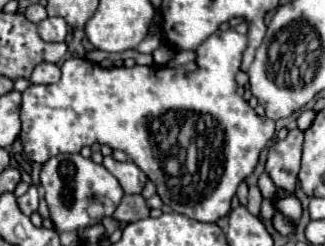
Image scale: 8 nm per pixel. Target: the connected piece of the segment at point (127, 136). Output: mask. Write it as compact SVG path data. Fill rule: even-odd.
M232 28L212 34L196 52L200 70L190 74L166 66L102 68L86 58L70 58L62 64L62 78L56 84L30 84L22 92L22 150L32 162L44 164L52 156L80 152L94 142L108 144L114 150L124 150L130 160L136 162L136 166L156 184L162 202L174 212L200 222L216 222L230 212L230 202L238 184L250 176L262 148L274 138L274 122L266 116L258 116L236 92L234 76L240 70L246 44L246 34ZM190 148L196 148L196 166L200 166L196 172L188 168Z

